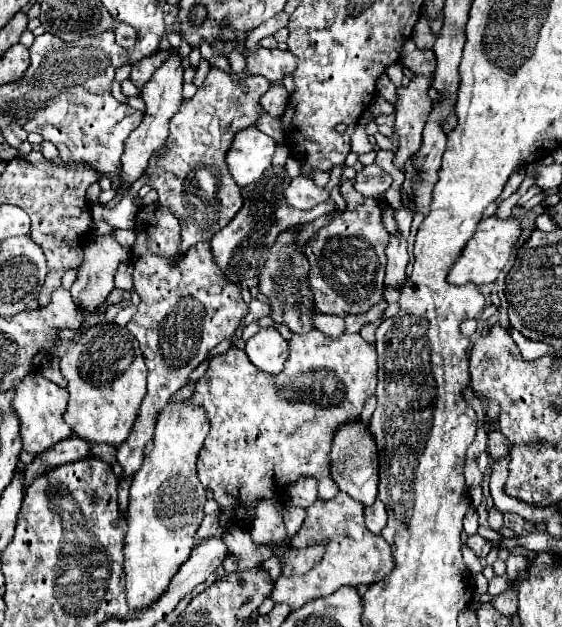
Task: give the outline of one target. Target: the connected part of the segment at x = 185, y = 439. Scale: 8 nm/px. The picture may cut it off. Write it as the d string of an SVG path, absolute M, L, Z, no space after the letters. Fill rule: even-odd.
M184 401L168 403L156 421L154 447L132 477L126 517L128 533L124 541L126 589L132 611L150 607L190 557L206 503L206 491L196 477L196 459L208 429L208 417L200 407L186 405Z

